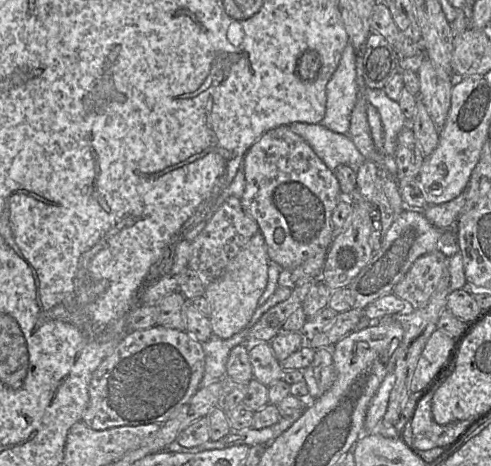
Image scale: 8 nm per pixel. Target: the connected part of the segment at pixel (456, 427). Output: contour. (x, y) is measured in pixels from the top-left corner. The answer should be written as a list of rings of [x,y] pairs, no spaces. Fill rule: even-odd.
[[[436,389],[420,401],[411,419],[413,450],[450,447],[475,423],[475,419],[467,419],[447,425],[437,424],[431,411],[435,391]]]

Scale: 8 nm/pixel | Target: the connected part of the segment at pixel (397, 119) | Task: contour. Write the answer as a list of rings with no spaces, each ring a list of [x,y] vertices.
[[[365,88],[364,95],[368,104],[374,106],[381,117],[383,145],[379,151],[385,156],[394,156],[398,135],[407,126],[407,119],[398,102],[390,99],[383,89]]]

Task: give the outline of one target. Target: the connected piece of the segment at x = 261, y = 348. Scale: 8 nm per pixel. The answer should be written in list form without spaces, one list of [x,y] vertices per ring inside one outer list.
[[[268,342],[250,344],[249,360],[253,369],[253,378],[265,386],[270,386],[282,378],[284,369]]]

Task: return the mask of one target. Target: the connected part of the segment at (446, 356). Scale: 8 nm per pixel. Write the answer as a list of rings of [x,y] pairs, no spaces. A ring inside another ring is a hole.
[[[437,329],[428,339],[411,378],[409,392],[422,394],[449,361],[455,340]]]

